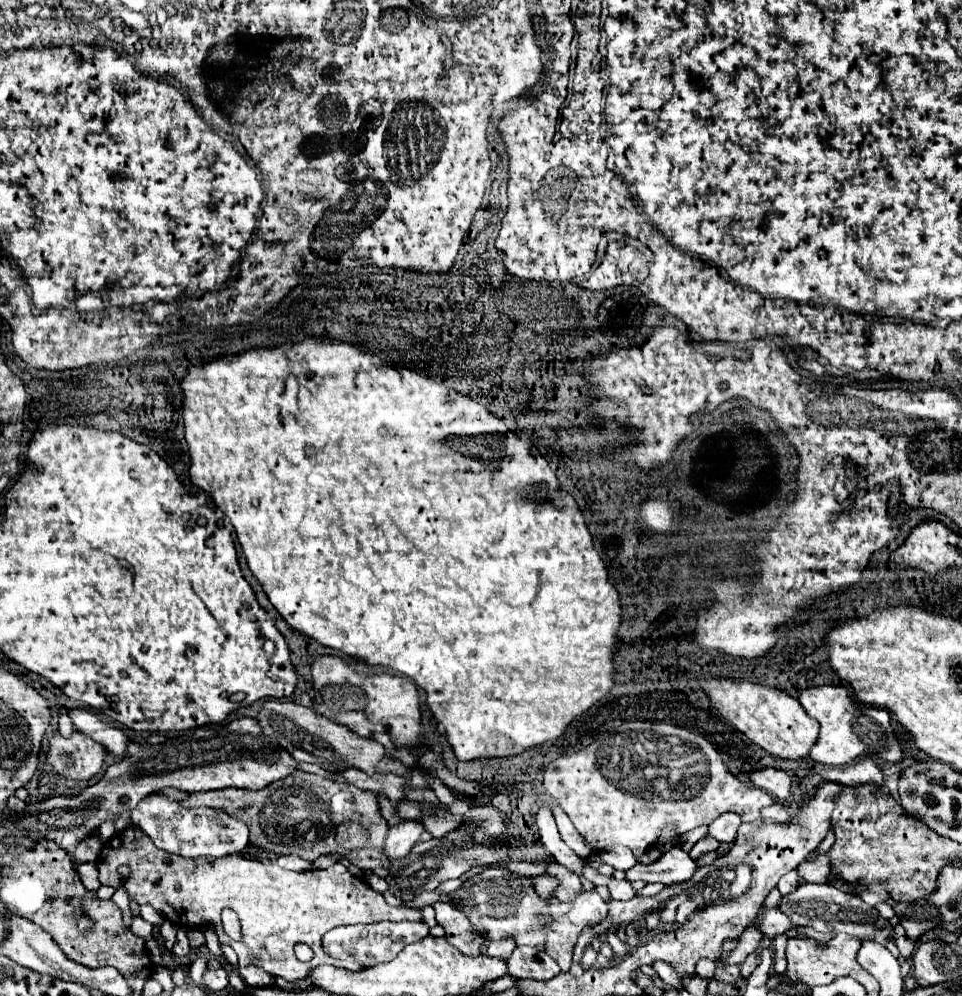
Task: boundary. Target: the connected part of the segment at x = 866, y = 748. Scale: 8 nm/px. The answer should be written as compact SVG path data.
M834 685L804 689L798 701L804 711L820 723L818 743L810 751L810 759L814 759L816 763L844 767L866 755L878 759L878 763L900 763L904 759L904 751L900 747L898 735L890 723L890 713L886 709L862 705L854 701L844 687Z

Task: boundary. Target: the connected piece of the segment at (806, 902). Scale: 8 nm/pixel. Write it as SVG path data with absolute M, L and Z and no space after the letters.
M806 883L800 885L796 891L792 891L790 895L784 895L780 901L780 911L798 927L812 927L822 935L852 935L852 937L870 937L872 933L876 933L878 927L886 927L888 921L880 919L876 915L876 911L866 905L858 895L854 893L844 893L840 889L836 889L830 883L818 885L818 883Z

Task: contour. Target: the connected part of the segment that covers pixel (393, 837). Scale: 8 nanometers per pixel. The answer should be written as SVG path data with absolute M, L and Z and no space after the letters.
M400 821L388 829L388 839L384 841L384 855L390 859L402 859L412 845L422 835L422 825L418 821Z

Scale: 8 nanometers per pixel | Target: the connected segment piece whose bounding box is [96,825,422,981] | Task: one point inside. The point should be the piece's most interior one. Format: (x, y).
(278, 909)

